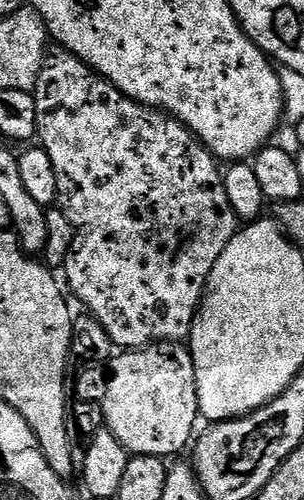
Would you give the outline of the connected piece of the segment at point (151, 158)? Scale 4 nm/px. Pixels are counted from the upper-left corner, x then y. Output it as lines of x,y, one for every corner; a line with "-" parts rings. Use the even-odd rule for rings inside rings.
61,51
58,54
58,57
48,58
38,77
35,90
36,140
40,148
45,149
47,155
51,155
51,163
55,163
55,175
59,179
59,208
74,229
73,245
63,266
68,292
73,292
89,308
86,310
102,325
103,330
107,331
112,344
118,350
146,349
149,345
184,342
193,330
193,320
197,308
201,305
201,297
205,294
207,279
219,255
223,255
227,243
231,243
239,228
235,211
231,211
231,199
227,199
222,166
213,152
203,142
198,141
182,121
176,121
160,109
151,109
148,105
132,101
130,97
119,92
107,78
100,77
90,65
85,65
72,53

